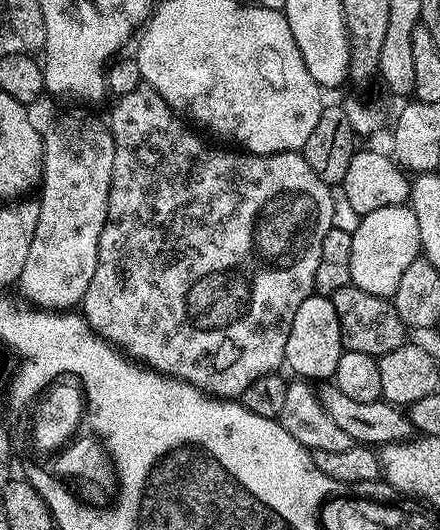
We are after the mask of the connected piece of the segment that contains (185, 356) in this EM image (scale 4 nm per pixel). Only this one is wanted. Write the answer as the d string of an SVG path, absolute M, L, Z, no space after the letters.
M143 84L135 88L135 92L120 95L114 102L117 103L113 106L113 115L107 118L107 125L115 140L115 168L111 172L107 222L97 241L95 276L91 276L83 303L85 323L132 361L156 370L158 374L181 378L214 398L240 399L241 393L255 384L259 376L274 373L277 365L280 367L284 363L291 320L295 320L299 304L314 293L315 268L319 268L323 236L333 229L334 191L326 182L321 182L315 172L311 172L311 164L307 164L304 153L288 150L282 154L251 154L240 148L220 150L217 146L208 146L196 134L198 131L150 86Z

